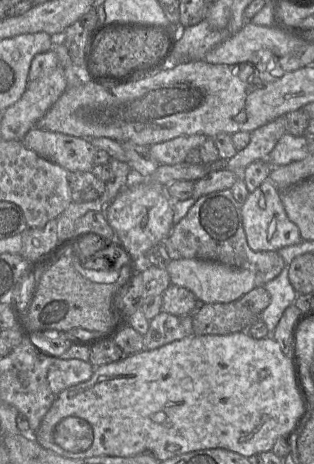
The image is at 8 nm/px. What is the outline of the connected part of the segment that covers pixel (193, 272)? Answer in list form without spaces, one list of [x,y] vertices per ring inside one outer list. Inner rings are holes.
[[[198,259],[171,260],[166,265],[166,271],[172,285],[188,289],[198,301],[204,304],[234,302],[256,287],[253,272],[212,261]]]

